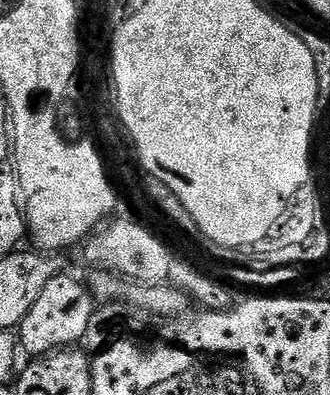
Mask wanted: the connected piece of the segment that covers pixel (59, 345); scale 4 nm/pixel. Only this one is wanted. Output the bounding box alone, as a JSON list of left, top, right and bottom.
[18,273,98,357]

